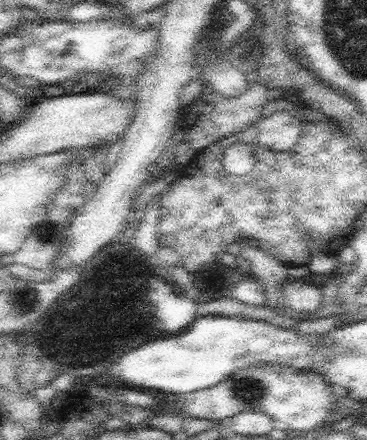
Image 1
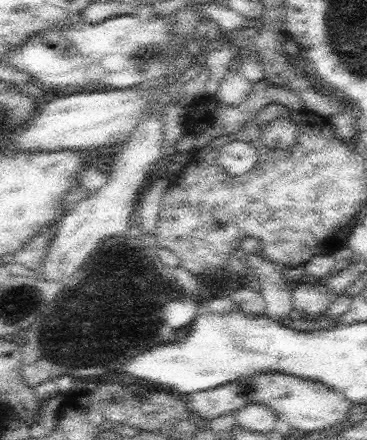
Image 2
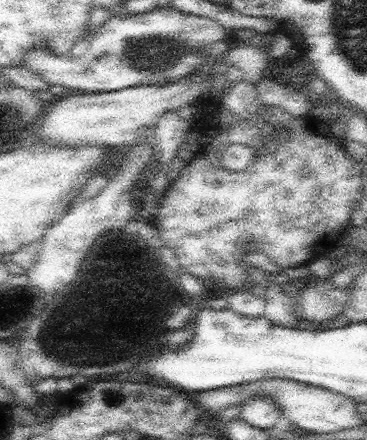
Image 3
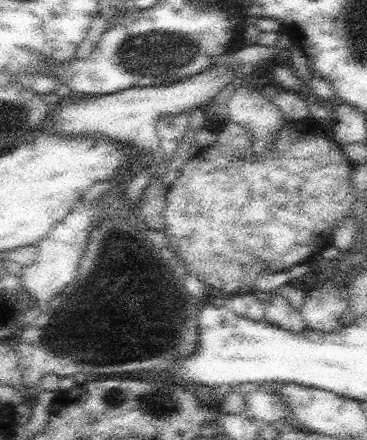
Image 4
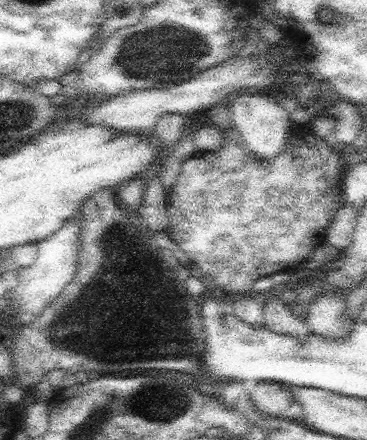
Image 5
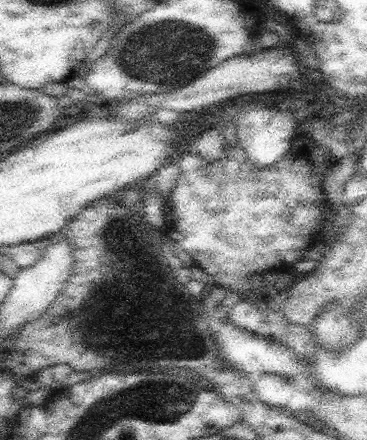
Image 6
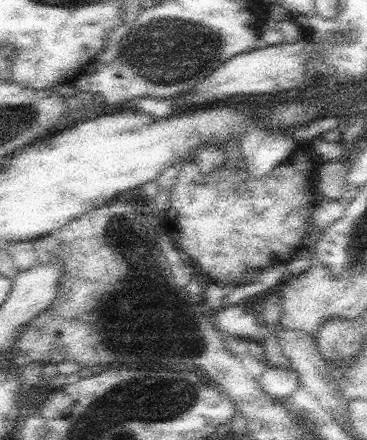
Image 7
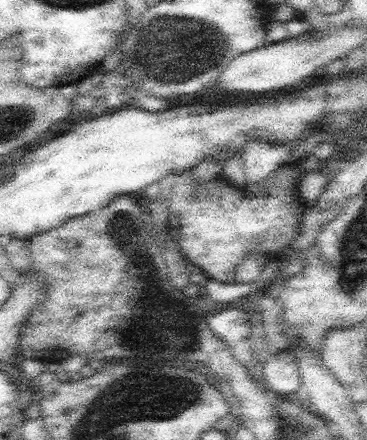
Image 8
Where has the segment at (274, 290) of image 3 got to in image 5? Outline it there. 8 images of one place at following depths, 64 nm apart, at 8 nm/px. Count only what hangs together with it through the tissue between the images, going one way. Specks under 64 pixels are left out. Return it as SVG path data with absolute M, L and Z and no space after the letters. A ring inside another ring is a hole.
M269 300L265 304L265 312L263 312L263 324L267 326L267 330L271 332L277 332L277 334L289 334L289 336L295 336L299 342L305 342L309 340L311 336L311 330L305 322L305 318L297 318L291 314L291 308L283 302L283 300Z

